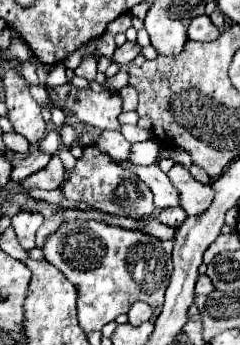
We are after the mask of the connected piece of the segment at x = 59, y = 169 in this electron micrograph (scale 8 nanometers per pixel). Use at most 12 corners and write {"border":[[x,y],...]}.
{"border":[[57,155],[21,181],[23,189],[57,189],[65,167]]}

